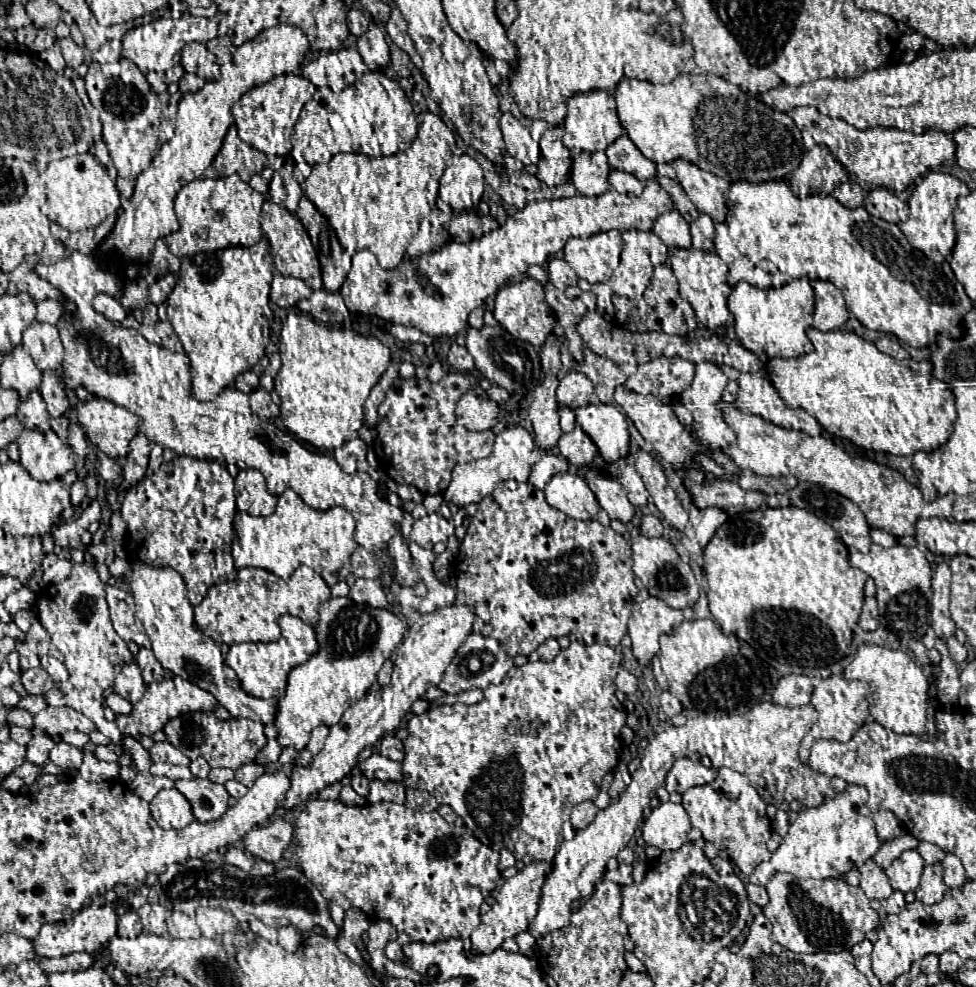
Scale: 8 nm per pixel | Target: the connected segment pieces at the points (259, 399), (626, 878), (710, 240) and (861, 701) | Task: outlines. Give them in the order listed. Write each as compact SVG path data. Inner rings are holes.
M258 388L250 394L250 408L260 420L266 420L266 422L272 422L280 414L278 406L270 400L270 394L262 388Z
M620 864L614 872L606 872L606 878L616 884L632 884L632 866Z
M700 214L690 224L690 230L692 230L692 248L714 252L714 222L710 216Z
M830 676L830 678L824 678L818 682L818 686L812 692L810 704L818 712L818 720L800 742L800 760L804 764L808 762L812 740L832 738L838 742L848 742L854 736L854 732L868 718L868 690L866 690L864 682L860 682L860 680L846 680L844 676Z

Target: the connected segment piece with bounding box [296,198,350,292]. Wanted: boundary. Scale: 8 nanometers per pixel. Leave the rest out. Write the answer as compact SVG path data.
M306 198L300 200L296 218L306 228L308 236L314 244L314 250L318 252L318 260L322 264L320 268L322 268L324 290L338 292L342 282L346 280L346 274L350 272L350 256L340 246L328 220L314 208L314 204L310 200L306 200Z

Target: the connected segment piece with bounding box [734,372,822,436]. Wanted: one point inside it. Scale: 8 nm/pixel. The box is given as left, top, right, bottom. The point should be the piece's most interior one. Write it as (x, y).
(757, 396)

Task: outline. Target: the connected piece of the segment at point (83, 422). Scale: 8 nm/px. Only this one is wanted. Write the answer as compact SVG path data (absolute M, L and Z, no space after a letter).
M100 398L80 404L78 422L88 440L114 460L128 454L128 444L140 428L140 416Z

